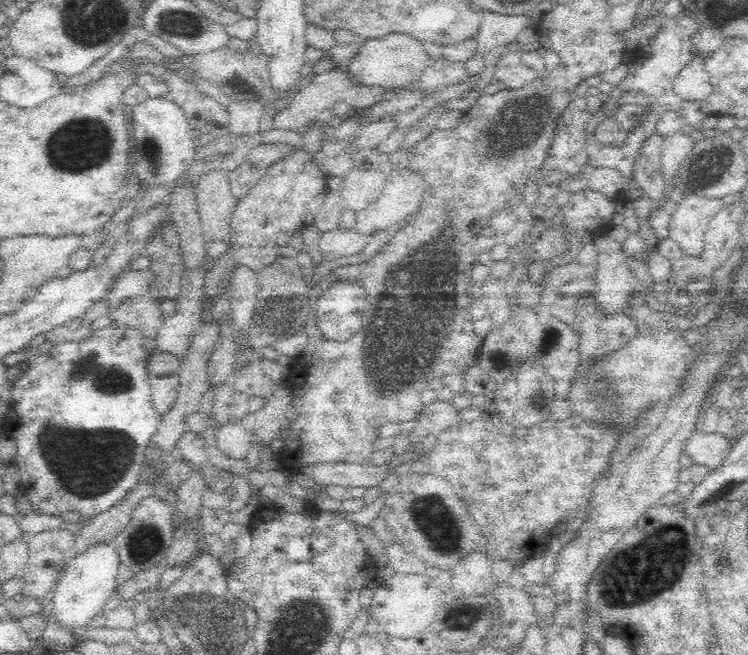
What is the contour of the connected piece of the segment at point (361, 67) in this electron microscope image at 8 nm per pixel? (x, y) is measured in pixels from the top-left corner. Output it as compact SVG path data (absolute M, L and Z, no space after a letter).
M390 34L381 38L365 41L360 51L352 58L346 69L349 76L362 86L381 88L381 90L398 92L405 89L420 78L428 62L432 60L426 56L422 44L406 34Z

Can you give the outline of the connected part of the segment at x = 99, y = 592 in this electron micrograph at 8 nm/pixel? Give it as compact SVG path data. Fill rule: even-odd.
M96 546L86 554L74 558L74 562L69 562L67 566L52 594L52 612L62 628L77 631L90 624L90 620L104 608L110 592L116 588L116 582L112 578L118 570L118 553L110 546Z

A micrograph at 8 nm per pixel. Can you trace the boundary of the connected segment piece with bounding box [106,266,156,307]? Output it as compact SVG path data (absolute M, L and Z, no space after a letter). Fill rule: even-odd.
M148 266L142 270L130 270L118 276L112 284L112 292L108 292L108 306L117 307L126 299L134 299L146 294L150 284L156 278L154 268Z

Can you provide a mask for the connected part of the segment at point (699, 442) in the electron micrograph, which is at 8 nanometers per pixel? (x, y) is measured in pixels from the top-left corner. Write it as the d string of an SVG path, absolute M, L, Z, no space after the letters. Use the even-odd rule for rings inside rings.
M696 429L685 442L683 454L691 458L695 469L713 471L722 464L732 445L722 434L704 434Z

